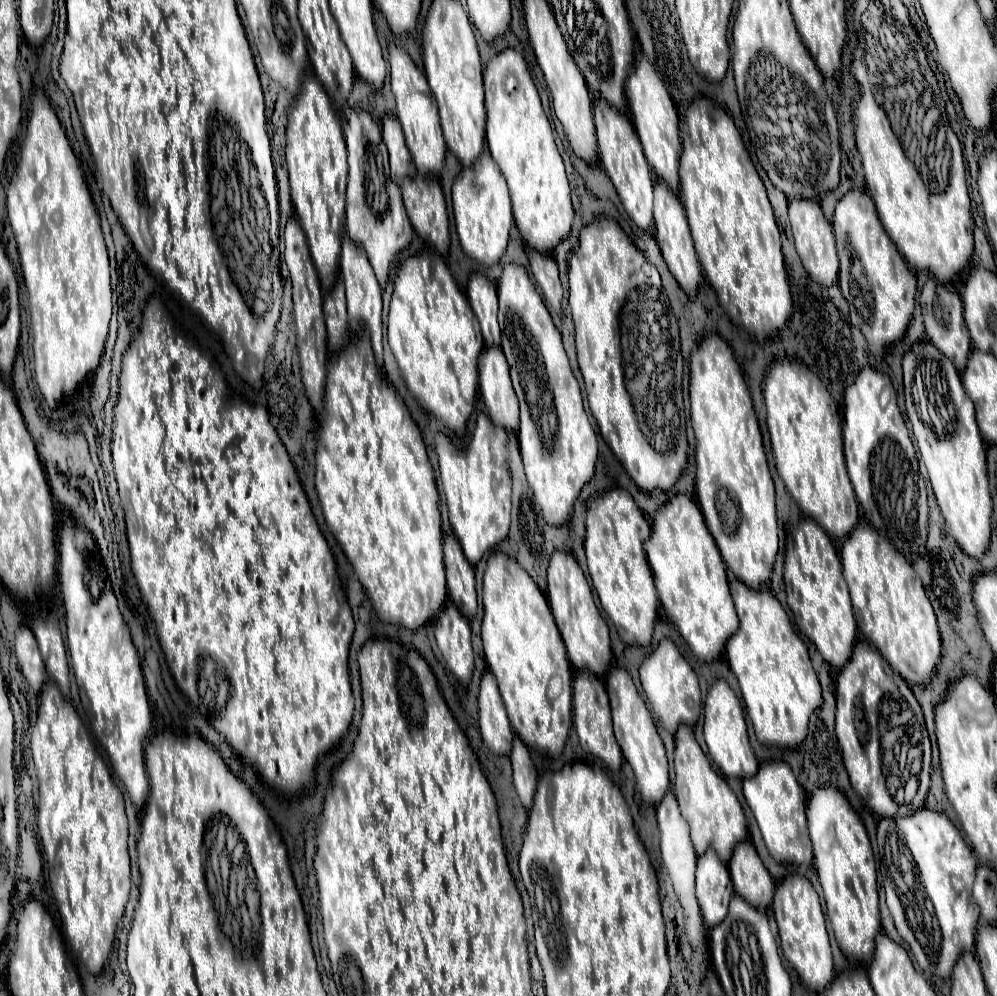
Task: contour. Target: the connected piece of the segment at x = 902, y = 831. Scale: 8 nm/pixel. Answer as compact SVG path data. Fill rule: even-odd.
M920 808L918 812L904 816L902 820L894 820L894 822L898 826L900 838L908 846L912 860L918 866L918 872L920 872L918 878L920 878L928 898L934 904L934 912L936 912L940 932L942 932L938 962L932 964L930 960L926 960L928 956L926 956L924 948L920 946L920 942L916 940L914 934L908 934L908 932L898 932L898 934L906 940L906 944L910 946L910 950L914 952L914 956L922 968L928 968L932 974L946 980L946 978L950 978L950 972L952 972L958 956L962 952L970 952L974 948L974 934L976 934L974 930L978 924L978 906L974 904L974 900L970 896L970 884L974 882L976 860L972 856L972 850L968 848L968 844L960 836L958 828L944 814L938 814L938 812L928 810L928 808ZM952 878L960 878L964 890L956 890L952 884Z

